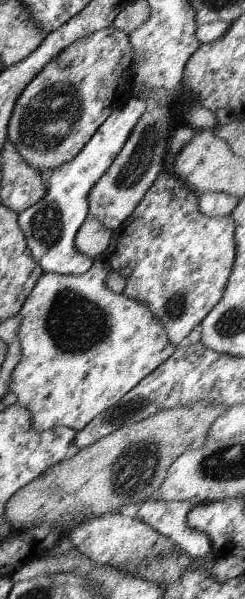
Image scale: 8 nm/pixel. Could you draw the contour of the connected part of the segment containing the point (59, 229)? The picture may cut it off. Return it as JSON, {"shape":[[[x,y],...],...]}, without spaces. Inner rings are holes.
{"shape":[[[128,95],[121,110],[112,110],[100,124],[83,149],[69,161],[40,173],[44,182],[44,194],[32,206],[17,214],[17,225],[21,228],[30,254],[37,260],[44,273],[62,273],[80,276],[91,266],[94,259],[78,252],[73,243],[78,227],[84,222],[87,212],[87,194],[94,183],[108,168],[112,159],[120,152],[131,129],[144,114],[145,102]]]}

